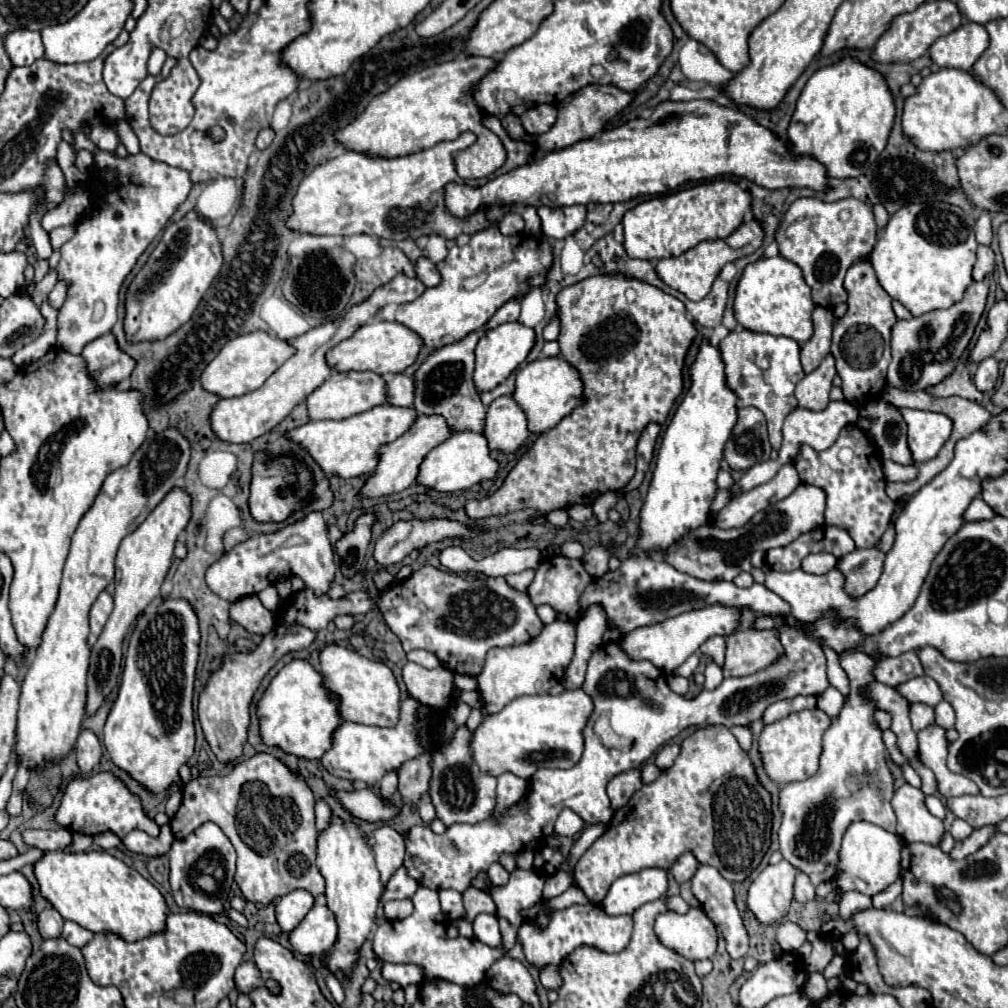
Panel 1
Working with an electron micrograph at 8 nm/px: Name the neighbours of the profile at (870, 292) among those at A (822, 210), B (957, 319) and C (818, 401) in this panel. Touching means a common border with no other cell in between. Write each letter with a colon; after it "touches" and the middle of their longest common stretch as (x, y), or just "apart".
A: touches (844, 276)
B: touches (890, 351)
C: touches (834, 361)

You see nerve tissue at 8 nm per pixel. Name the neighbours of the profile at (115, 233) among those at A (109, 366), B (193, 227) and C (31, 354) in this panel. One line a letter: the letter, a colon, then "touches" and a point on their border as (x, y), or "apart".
A: touches (92, 341)
B: touches (165, 227)
C: touches (56, 327)

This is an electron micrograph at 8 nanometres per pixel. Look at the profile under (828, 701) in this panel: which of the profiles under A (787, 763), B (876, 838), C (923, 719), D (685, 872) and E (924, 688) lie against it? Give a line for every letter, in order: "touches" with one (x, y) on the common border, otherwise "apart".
A: touches (824, 713)
B: apart
C: apart
D: apart
E: apart

